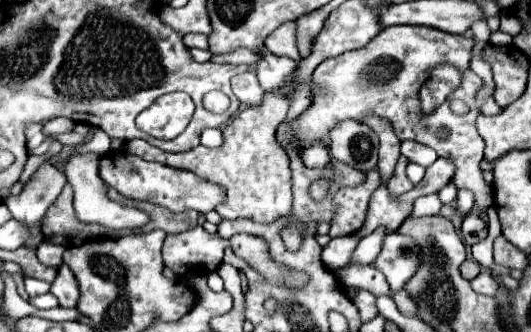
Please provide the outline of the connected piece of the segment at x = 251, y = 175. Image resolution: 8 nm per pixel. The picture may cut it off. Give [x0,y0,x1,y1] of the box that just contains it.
[127,93,293,223]

